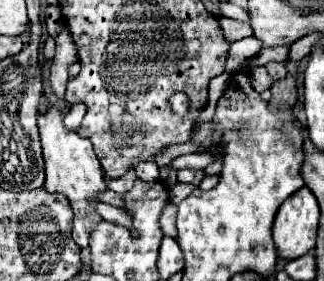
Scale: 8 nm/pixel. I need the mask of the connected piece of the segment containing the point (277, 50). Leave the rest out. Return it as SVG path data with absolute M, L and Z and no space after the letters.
M281 45L281 47L269 47L269 49L261 49L259 57L255 63L251 63L249 67L257 67L257 65L265 65L267 61L287 61L289 59L289 49L291 45Z

